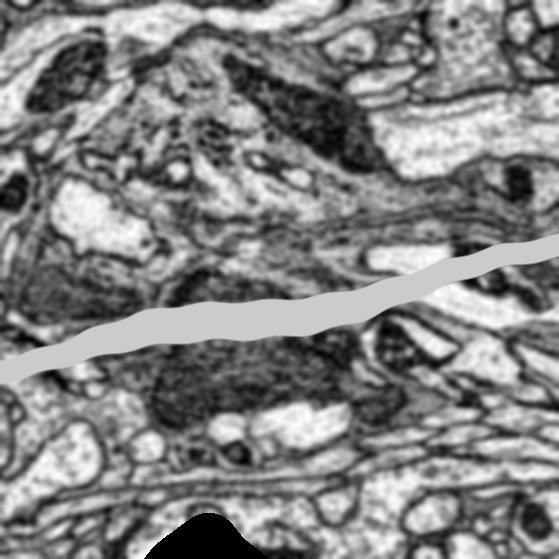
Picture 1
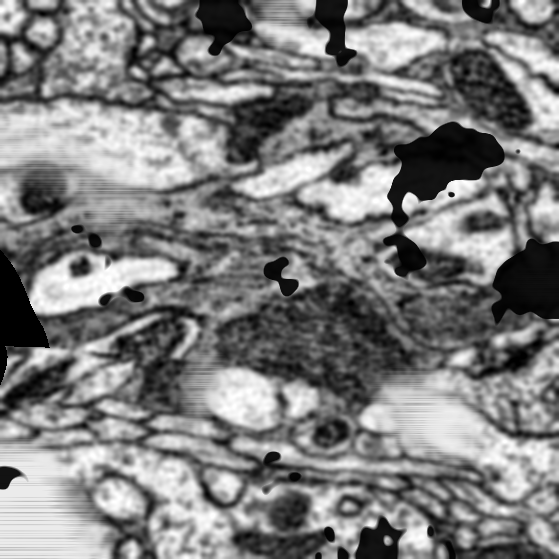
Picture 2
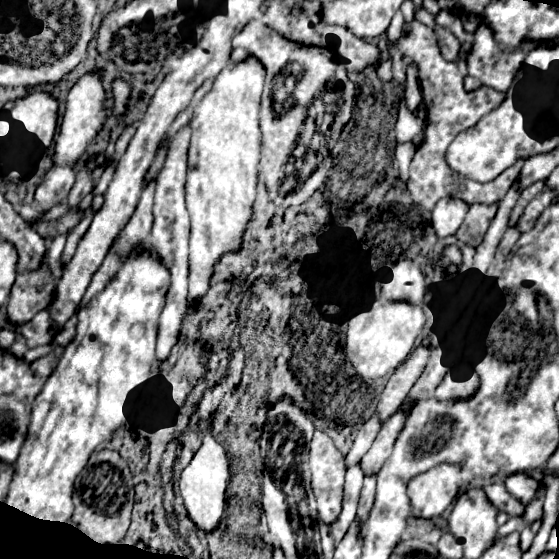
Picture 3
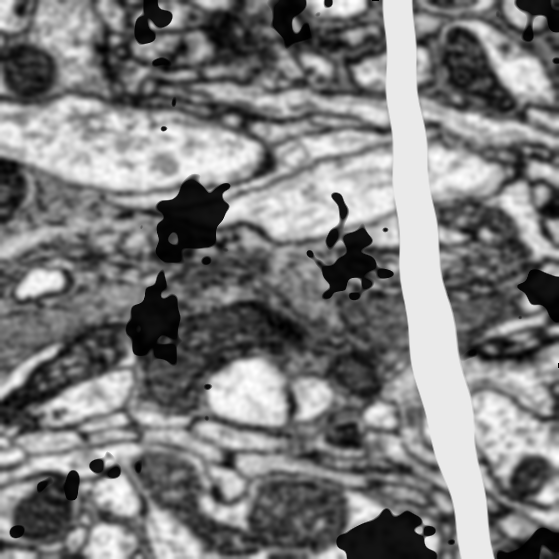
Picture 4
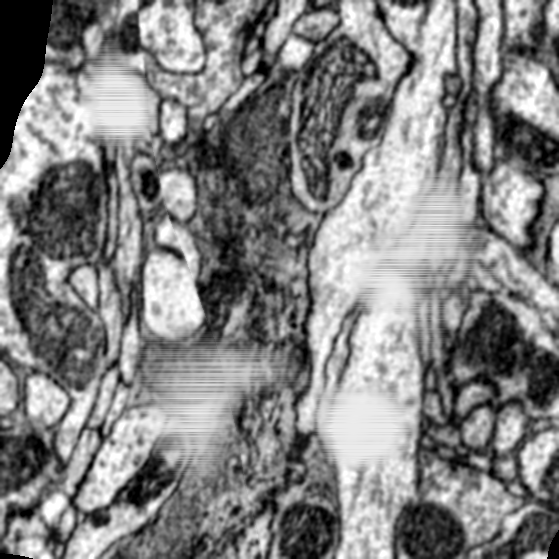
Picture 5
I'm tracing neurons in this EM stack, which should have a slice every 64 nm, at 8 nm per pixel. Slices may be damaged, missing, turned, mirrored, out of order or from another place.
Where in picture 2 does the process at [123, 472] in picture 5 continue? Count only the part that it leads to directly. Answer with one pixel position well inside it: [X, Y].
[104, 382]

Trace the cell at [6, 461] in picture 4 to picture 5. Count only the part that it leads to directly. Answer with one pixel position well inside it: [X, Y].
[51, 508]

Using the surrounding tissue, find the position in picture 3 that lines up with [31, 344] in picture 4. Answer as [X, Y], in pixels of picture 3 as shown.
[259, 516]

